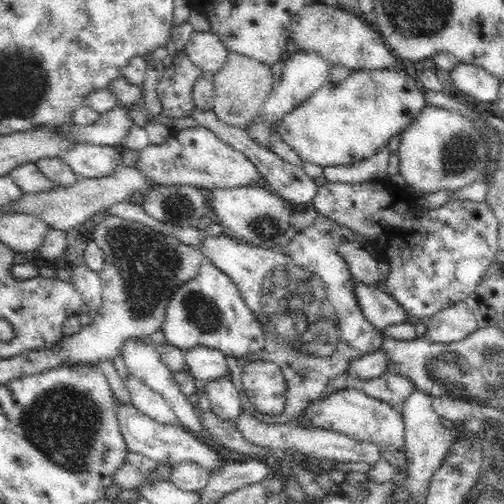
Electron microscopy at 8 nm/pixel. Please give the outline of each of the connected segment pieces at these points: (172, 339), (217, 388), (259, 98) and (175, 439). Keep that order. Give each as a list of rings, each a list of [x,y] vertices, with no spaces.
[[[205,259],[191,281],[176,287],[165,308],[161,326],[166,342],[180,350],[205,346],[234,357],[250,356],[262,350],[265,334],[261,322],[244,302],[237,286],[212,262]]]
[[[229,377],[203,383],[201,389],[205,391],[211,404],[211,411],[222,420],[238,420],[243,411],[239,390]]]
[[[231,52],[223,67],[214,73],[212,83],[213,112],[216,117],[229,126],[245,129],[264,107],[276,81],[272,75],[271,65],[268,63]]]
[[[116,400],[115,411],[118,419],[120,434],[123,436],[128,451],[144,454],[153,462],[170,463],[172,467],[180,462],[196,462],[199,466],[209,470],[209,474],[220,470],[227,462],[220,459],[211,447],[203,440],[200,440],[193,433],[190,433],[184,426],[164,424],[152,420],[147,414],[138,410],[133,403],[124,403]]]

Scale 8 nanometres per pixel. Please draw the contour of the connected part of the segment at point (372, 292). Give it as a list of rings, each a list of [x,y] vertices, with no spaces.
[[[355,277],[352,278],[352,283],[354,283],[352,291],[358,299],[364,317],[376,328],[383,329],[402,322],[412,322],[413,318],[406,314],[404,307],[381,287],[362,284]]]

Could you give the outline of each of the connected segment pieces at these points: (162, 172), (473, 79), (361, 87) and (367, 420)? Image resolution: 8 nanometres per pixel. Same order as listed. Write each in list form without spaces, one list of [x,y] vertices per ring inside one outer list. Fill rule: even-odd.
[[[200,126],[173,131],[164,143],[150,143],[142,148],[138,151],[135,167],[159,185],[194,185],[211,191],[214,188],[266,185],[265,178],[244,153]]]
[[[458,63],[449,73],[454,86],[464,94],[469,94],[480,102],[497,100],[500,88],[499,77],[486,72],[483,68]]]
[[[405,69],[355,70],[339,82],[317,88],[300,106],[284,114],[275,125],[275,131],[304,162],[322,167],[352,164],[368,160],[380,148],[387,146],[390,138],[412,124],[426,106],[418,80],[408,75]]]
[[[350,385],[333,393],[326,393],[320,400],[312,402],[298,416],[298,420],[312,423],[312,428],[332,429],[358,439],[358,441],[375,444],[378,447],[381,460],[388,461],[394,468],[399,468],[399,471],[408,470],[406,469],[406,466],[408,466],[406,453],[404,453],[403,448],[405,432],[401,413],[393,406],[364,394],[355,385]]]

